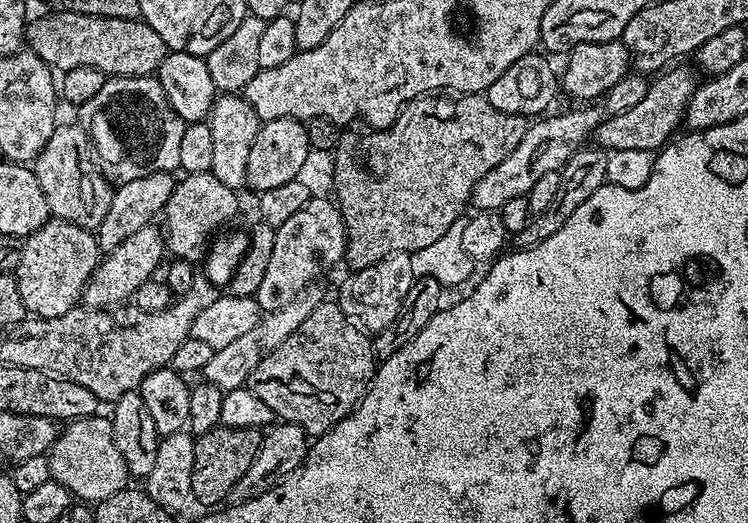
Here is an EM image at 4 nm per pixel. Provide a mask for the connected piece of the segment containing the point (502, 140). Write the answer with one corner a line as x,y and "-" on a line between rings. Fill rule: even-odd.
429,94
405,104
389,128
371,133
360,165
340,160
332,172
332,180
336,183
335,199
348,235
344,251
347,267
355,270
374,266
374,262
382,262
386,254
411,254
449,235
465,215
464,207
469,207
474,186
522,142
529,123
527,116
494,110
484,94

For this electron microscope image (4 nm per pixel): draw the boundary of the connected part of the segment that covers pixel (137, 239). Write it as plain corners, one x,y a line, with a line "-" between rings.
151,224
141,228
135,234
130,234
124,242
109,249
109,252
101,259
90,282
84,288
83,303
90,308
105,310
123,305
135,295
137,289
159,271
165,256
166,245
163,231
157,225

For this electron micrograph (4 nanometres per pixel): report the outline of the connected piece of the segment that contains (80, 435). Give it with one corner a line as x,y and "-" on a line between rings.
97,414
65,423
46,455
52,479
62,482
77,501
99,502
129,487
130,473
114,442
112,421
107,415

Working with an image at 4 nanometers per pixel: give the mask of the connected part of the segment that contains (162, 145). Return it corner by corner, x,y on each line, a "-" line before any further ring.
113,76
105,79
102,90
82,105
82,112
100,170
113,185
134,182
134,178
146,178
146,174
155,172
175,173
179,169
178,153
186,122
170,106
159,79
152,76

